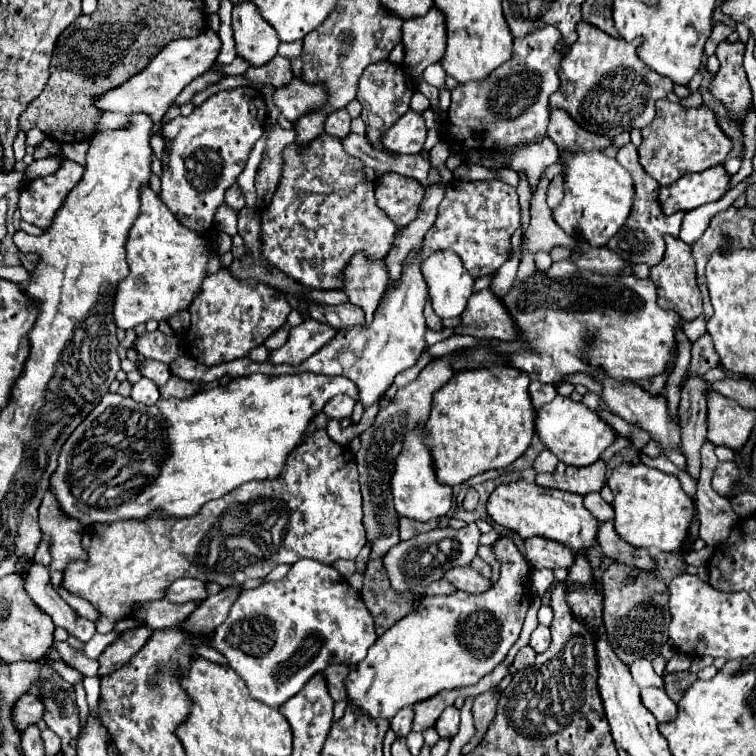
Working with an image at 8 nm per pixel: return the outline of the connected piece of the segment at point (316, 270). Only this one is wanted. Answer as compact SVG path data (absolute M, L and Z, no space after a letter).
M323 133L321 137L311 141L309 147L299 147L297 143L291 143L285 149L283 177L273 195L271 211L263 211L261 215L265 259L269 259L275 267L291 275L307 289L343 289L343 267L347 267L351 255L365 253L371 261L383 259L389 253L395 239L397 227L375 203L375 179L375 171L365 167L359 159L347 155L343 151L341 141L331 135Z

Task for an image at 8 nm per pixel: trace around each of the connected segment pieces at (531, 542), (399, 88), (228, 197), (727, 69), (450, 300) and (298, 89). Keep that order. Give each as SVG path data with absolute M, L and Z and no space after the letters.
M531 537L525 539L525 559L531 569L555 569L555 567L571 567L575 561L575 553L563 543L551 543L551 539Z
M381 61L375 65L369 65L359 81L359 91L357 91L357 101L363 107L361 119L367 125L367 133L365 137L369 139L369 143L375 149L381 149L379 139L381 133L387 131L399 117L403 117L403 113L409 111L409 103L411 103L411 95L415 91L415 85L411 83L411 79L403 73L403 69L399 65L393 65L389 61Z
M237 183L231 185L231 189L227 189L227 193L225 193L225 203L227 203L231 209L235 209L235 211L239 211L239 209L245 207L243 191L241 191L241 187L239 187Z
M721 41L715 53L721 69L709 85L709 93L727 107L727 117L739 125L745 123L745 115L753 105L751 87L743 69L743 53L743 43Z
M435 251L433 255L427 257L427 261L423 261L423 277L427 279L427 289L433 301L433 311L437 317L445 319L445 317L459 317L467 305L467 299L473 293L473 285L475 279L469 275L469 271L463 267L463 261L459 259L459 255L455 255L455 251Z
M297 77L269 97L269 103L277 105L289 121L297 121L301 115L323 107L325 101L327 93L321 85L307 85Z

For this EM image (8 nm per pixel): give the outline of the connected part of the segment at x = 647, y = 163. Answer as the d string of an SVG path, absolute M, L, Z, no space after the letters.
M667 99L657 103L657 115L653 123L641 129L641 145L639 145L639 163L643 169L661 185L671 185L685 173L705 171L725 161L731 151L731 139L727 139L715 115L705 107L683 107L679 103L671 103Z

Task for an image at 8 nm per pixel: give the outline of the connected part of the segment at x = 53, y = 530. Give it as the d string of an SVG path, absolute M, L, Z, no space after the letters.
M47 493L39 507L39 527L47 539L51 539L51 565L49 571L63 571L69 561L83 559L81 531L83 527L75 519L61 515L61 509L53 497Z

